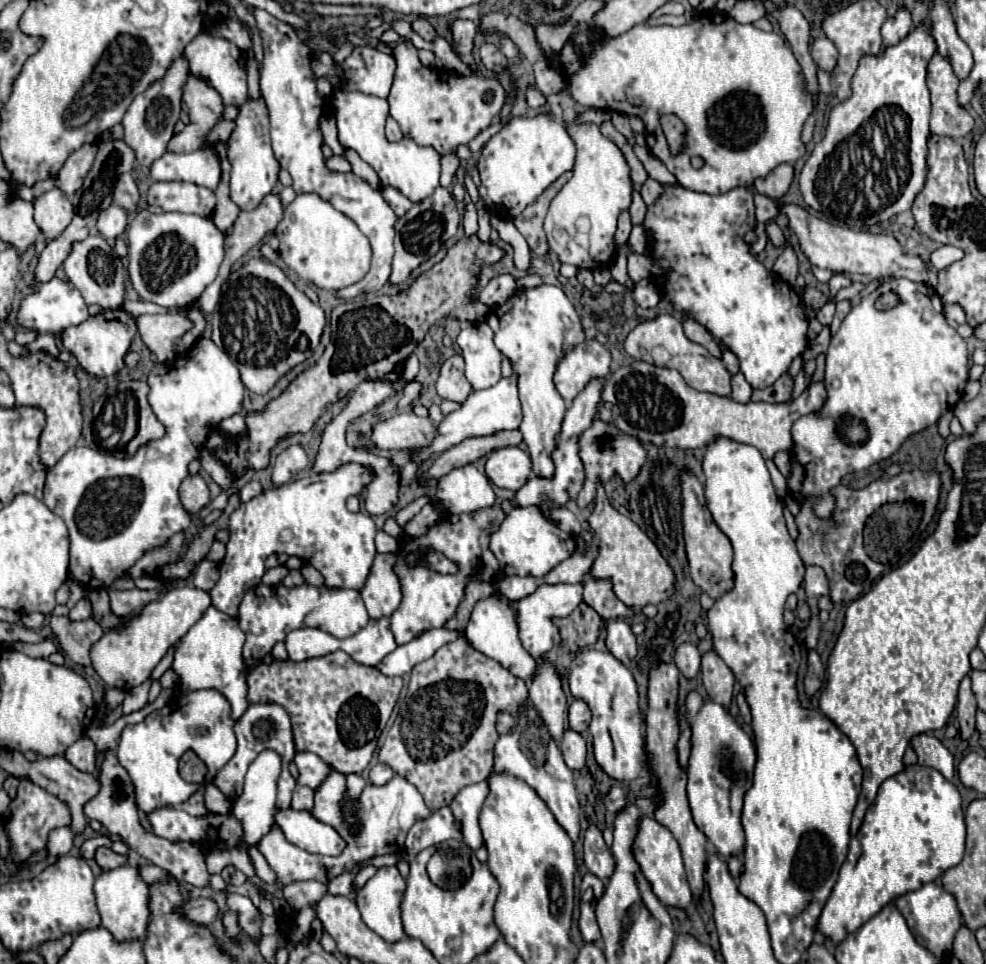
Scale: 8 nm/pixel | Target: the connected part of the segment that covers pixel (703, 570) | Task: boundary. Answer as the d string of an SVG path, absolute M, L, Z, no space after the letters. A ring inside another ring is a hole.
M684 472L680 476L682 480L682 520L684 520L684 540L686 540L686 554L690 562L690 574L696 586L702 588L710 598L718 600L724 592L728 592L734 586L734 572L732 572L732 544L728 536L716 526L712 520L710 510L706 508L706 498L704 498L704 486L698 482L698 478L692 472ZM718 574L720 584L712 584L710 576Z

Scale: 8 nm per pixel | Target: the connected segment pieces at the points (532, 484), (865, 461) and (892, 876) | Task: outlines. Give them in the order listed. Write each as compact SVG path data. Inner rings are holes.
M592 380L578 396L576 400L570 404L562 428L556 436L556 448L552 450L552 462L554 462L554 476L552 478L542 478L542 476L532 476L512 498L512 504L516 506L542 506L544 502L554 502L554 504L566 504L568 500L574 500L584 484L584 464L580 460L580 436L584 430L590 428L592 420L594 420L594 412L598 412L598 400L602 394L602 380ZM582 476L582 480L580 480Z
M892 278L884 282L876 292L864 296L862 302L850 310L830 342L824 376L824 386L828 390L826 404L820 412L802 416L792 428L796 446L788 492L798 500L810 496L814 500L814 512L818 512L822 518L830 518L830 512L834 510L834 498L830 496L830 490L840 484L840 478L848 472L866 470L878 460L890 458L910 434L936 424L942 414L942 402L948 402L950 390L954 404L958 400L956 390L960 390L962 396L966 382L968 348L958 332L946 324L942 302L936 290L908 278ZM882 292L894 292L898 296L898 304L890 310L876 310L874 302Z
M918 764L906 766L902 772L890 776L880 786L874 804L866 810L864 822L850 844L850 852L840 868L840 876L832 888L832 894L826 900L826 906L822 908L822 914L818 918L818 930L834 946L840 944L850 932L858 930L886 904L890 904L892 900L896 900L906 892L914 892L920 886L934 882L948 868L956 866L964 856L964 840L966 840L966 826L964 826L962 798L958 788L934 768Z

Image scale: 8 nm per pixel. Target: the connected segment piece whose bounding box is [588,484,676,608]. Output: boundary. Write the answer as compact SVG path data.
M602 484L598 486L600 488L596 494L596 506L588 522L594 530L592 544L600 548L600 554L598 560L594 560L594 568L590 570L590 574L594 578L612 578L614 592L626 606L642 608L646 604L666 602L674 594L676 586L672 566L660 554L656 544L638 528L638 524L634 524L628 516L622 516L618 510L610 506Z

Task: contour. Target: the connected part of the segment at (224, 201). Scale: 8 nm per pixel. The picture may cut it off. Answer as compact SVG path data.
M224 162L224 172L222 172L222 180L218 184L218 188L214 190L216 192L216 198L218 198L218 204L216 204L216 210L212 214L212 220L214 224L226 232L234 220L238 218L240 214L240 208L230 200L230 190L228 190L228 162Z

